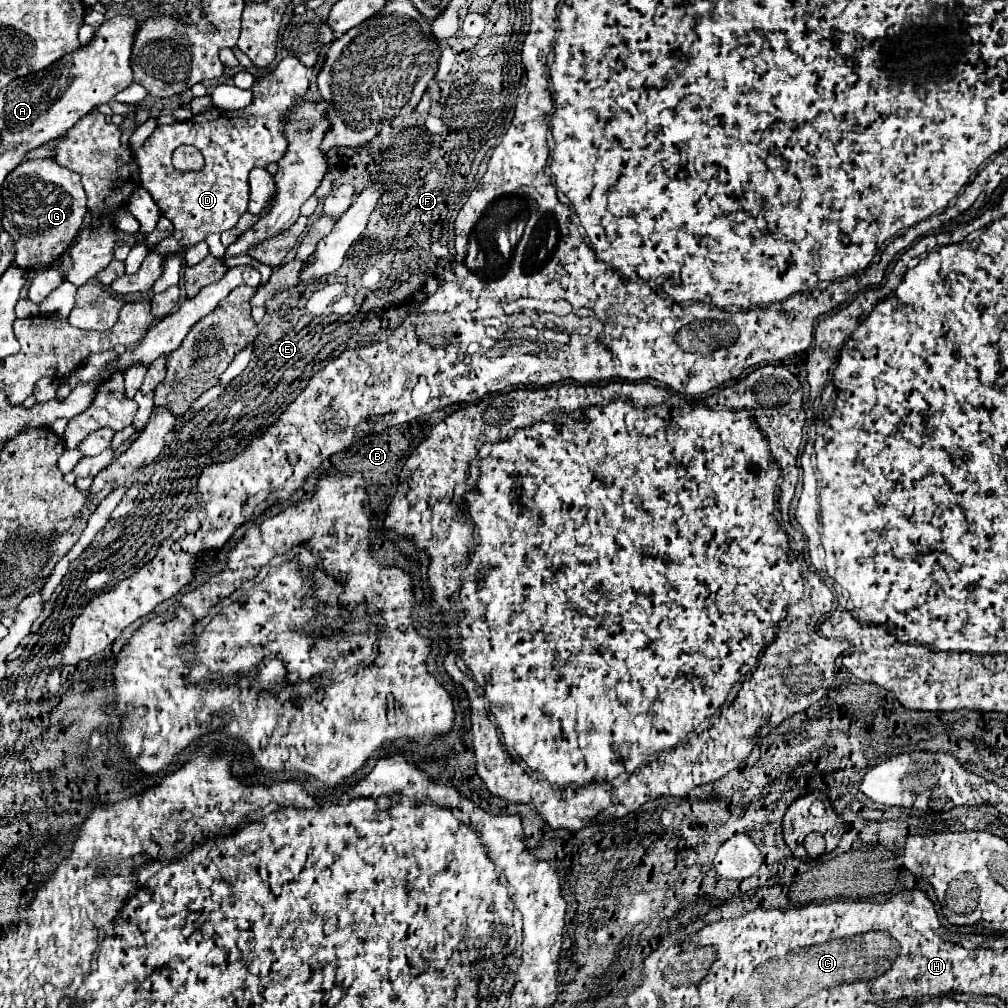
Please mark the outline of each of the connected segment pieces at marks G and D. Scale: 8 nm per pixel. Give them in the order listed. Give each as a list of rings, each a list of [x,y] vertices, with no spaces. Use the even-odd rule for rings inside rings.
[[[42,158],[42,160],[26,160],[18,164],[4,180],[2,186],[2,196],[4,196],[4,230],[12,236],[16,244],[16,266],[30,270],[34,266],[50,266],[72,242],[76,236],[78,228],[82,226],[82,220],[86,216],[86,192],[82,188],[82,178],[80,174],[62,168],[56,164],[52,158]]]
[[[286,56],[268,76],[258,78],[252,86],[254,102],[242,110],[218,110],[210,108],[192,120],[160,124],[152,136],[144,142],[134,158],[140,166],[142,186],[158,202],[162,216],[174,224],[174,234],[158,244],[158,248],[146,256],[140,270],[132,276],[120,276],[110,286],[116,294],[140,294],[150,290],[156,278],[162,274],[162,258],[166,252],[180,252],[186,246],[202,242],[208,234],[234,228],[238,218],[248,206],[248,174],[256,166],[278,162],[286,152],[288,142],[284,138],[284,116],[290,112],[292,102],[306,96],[310,82],[310,70],[300,64],[298,58]],[[182,146],[196,146],[206,160],[200,172],[182,172],[172,166],[172,152]]]

